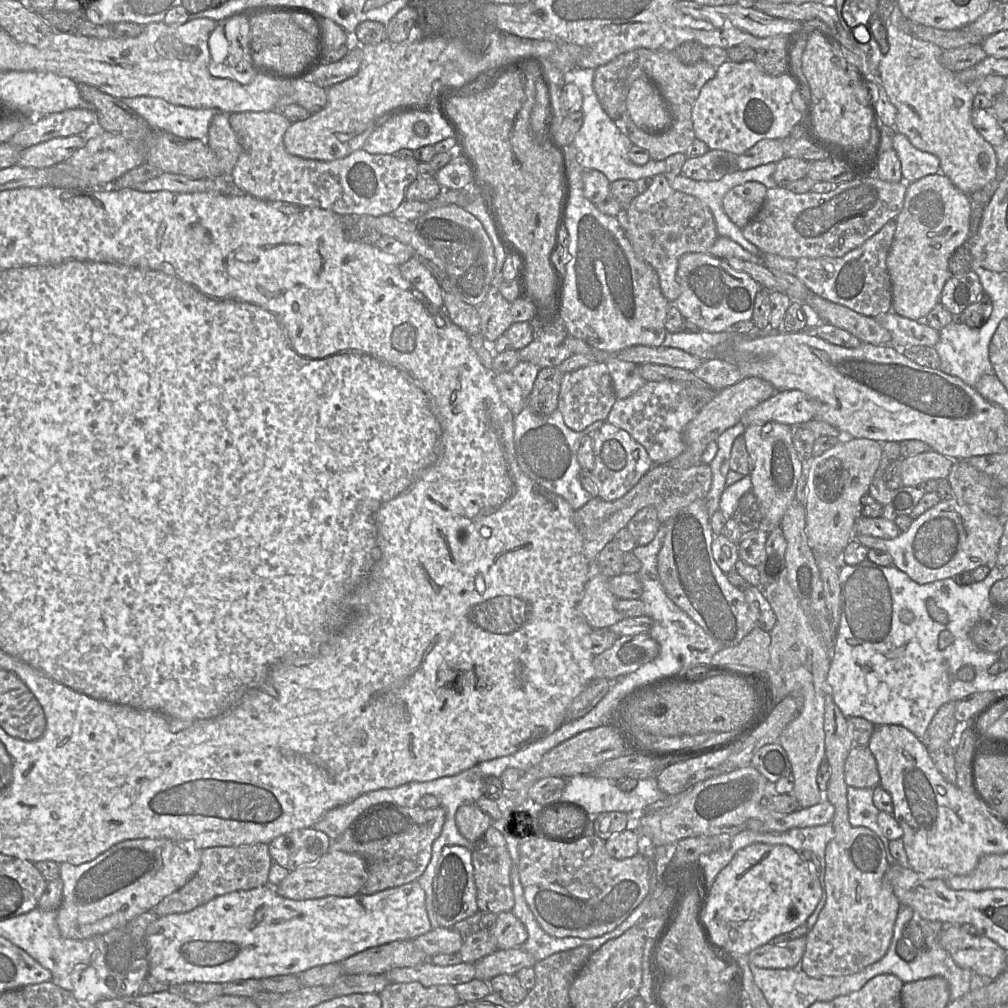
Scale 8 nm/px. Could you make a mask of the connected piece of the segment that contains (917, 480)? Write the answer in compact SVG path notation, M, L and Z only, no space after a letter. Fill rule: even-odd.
M934 451L902 458L902 485L919 486L930 479L947 479L953 460Z

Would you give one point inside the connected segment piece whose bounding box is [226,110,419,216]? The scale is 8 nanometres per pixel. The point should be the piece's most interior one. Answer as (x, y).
(362, 183)

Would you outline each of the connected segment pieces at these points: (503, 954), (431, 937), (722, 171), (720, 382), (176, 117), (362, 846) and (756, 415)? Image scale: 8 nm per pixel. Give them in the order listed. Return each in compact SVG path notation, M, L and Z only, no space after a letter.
M522 947L497 949L475 963L475 978L490 982L502 974L517 974L522 968L534 967L536 961Z
M436 927L413 939L414 944L429 958L438 954L458 953L465 937L453 928Z
M709 150L698 157L687 157L681 174L696 181L716 181L737 169L737 155L724 150Z
M718 357L705 360L693 373L713 390L721 391L743 378L736 363L725 359Z
M137 96L123 102L140 115L154 130L171 133L186 139L198 139L208 143L208 130L212 118L221 110L217 108L190 108L174 105L159 97Z
M381 804L359 815L334 841L333 847L364 859L368 879L358 894L370 895L417 880L430 861L433 842L439 837L445 820L442 806L424 809Z
M798 390L778 391L767 400L747 411L740 422L750 425L779 422L790 427L801 426L819 413L819 402Z

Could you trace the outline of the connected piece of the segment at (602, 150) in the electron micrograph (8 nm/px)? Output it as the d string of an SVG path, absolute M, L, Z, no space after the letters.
M573 68L563 74L563 84L574 84L583 96L581 111L583 123L575 135L573 145L576 149L576 158L584 170L598 170L602 172L610 182L619 179L637 181L641 178L653 178L655 175L664 174L665 160L649 160L644 165L633 164L628 157L633 145L603 110L597 95L593 89L595 69Z

